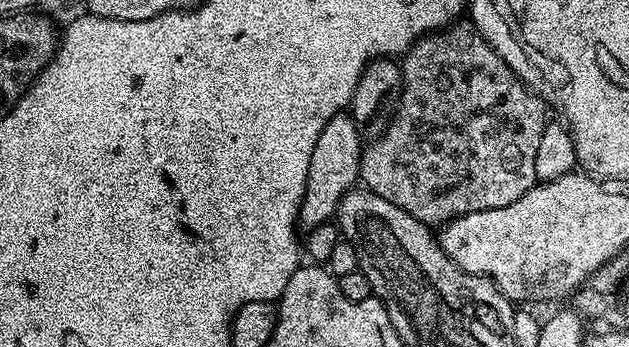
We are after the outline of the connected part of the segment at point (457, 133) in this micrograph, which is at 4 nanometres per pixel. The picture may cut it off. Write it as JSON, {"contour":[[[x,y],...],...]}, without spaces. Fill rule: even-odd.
{"contour":[[[456,21],[441,30],[417,39],[408,50],[408,54],[403,56],[402,70],[404,92],[400,94],[396,113],[384,134],[368,145],[372,147],[365,146],[360,156],[359,182],[367,190],[398,205],[398,209],[410,213],[418,221],[429,225],[443,225],[466,213],[478,213],[486,209],[502,209],[502,205],[510,205],[510,201],[518,201],[518,197],[522,197],[522,193],[526,193],[536,186],[538,180],[534,173],[534,157],[538,153],[538,140],[542,137],[542,129],[546,122],[546,116],[544,116],[546,104],[539,95],[535,95],[525,87],[521,79],[512,72],[510,65],[506,65],[506,61],[502,61],[499,53],[485,41],[480,30],[471,21]]]}

